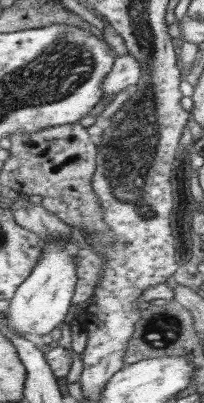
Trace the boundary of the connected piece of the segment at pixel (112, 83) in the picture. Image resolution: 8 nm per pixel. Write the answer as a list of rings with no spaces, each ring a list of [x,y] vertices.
[[[131,53],[116,55],[113,68],[111,68],[110,74],[104,79],[102,90],[103,96],[109,97],[109,95],[117,95],[126,87],[131,85],[137,85],[141,79],[143,73],[143,67],[141,67],[141,61],[131,55]]]

